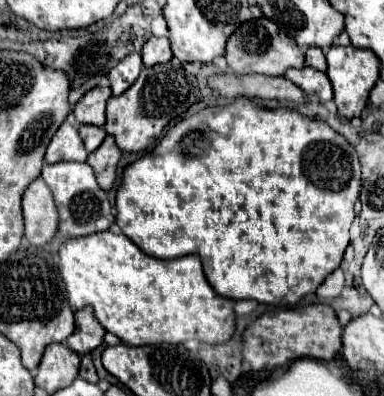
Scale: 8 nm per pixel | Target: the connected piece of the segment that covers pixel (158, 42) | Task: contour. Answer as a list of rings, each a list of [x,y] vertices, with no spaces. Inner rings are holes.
[[[151,37],[145,45],[143,45],[143,63],[147,67],[153,67],[157,63],[167,63],[171,61],[173,57],[173,51],[171,51],[171,43],[167,37]]]

